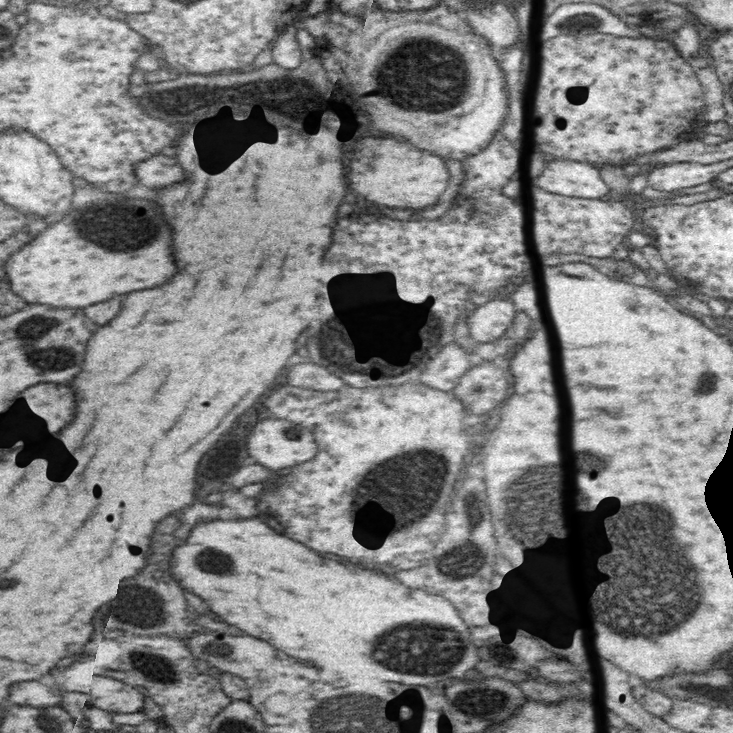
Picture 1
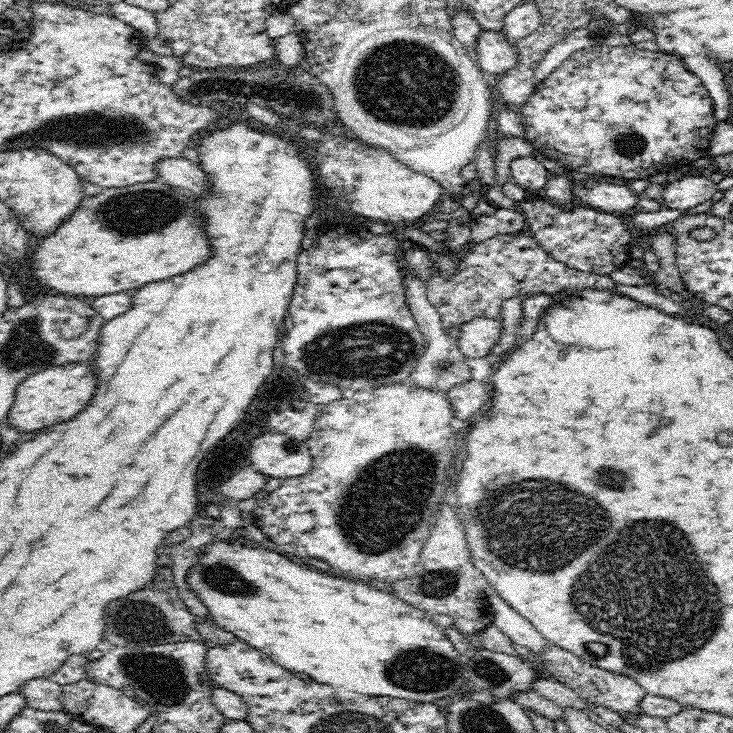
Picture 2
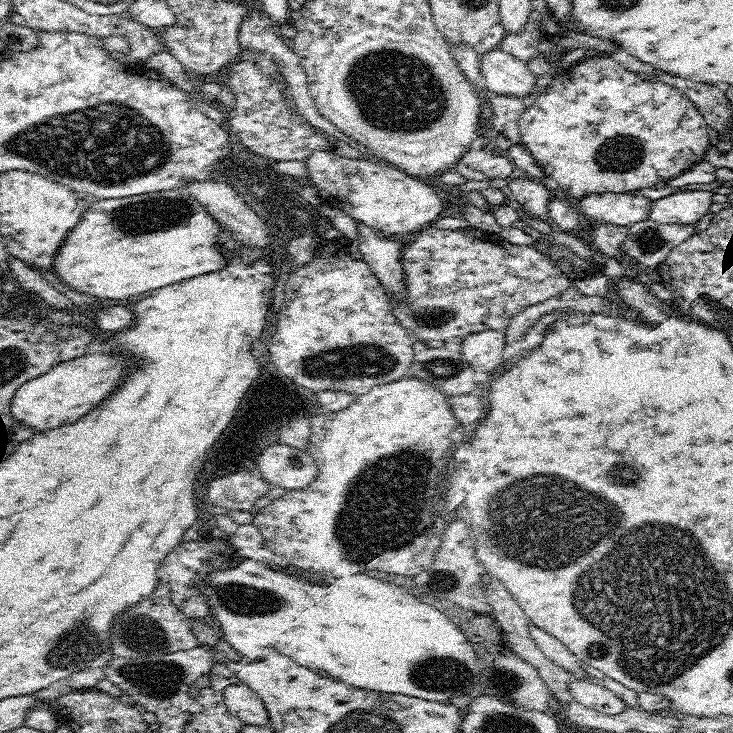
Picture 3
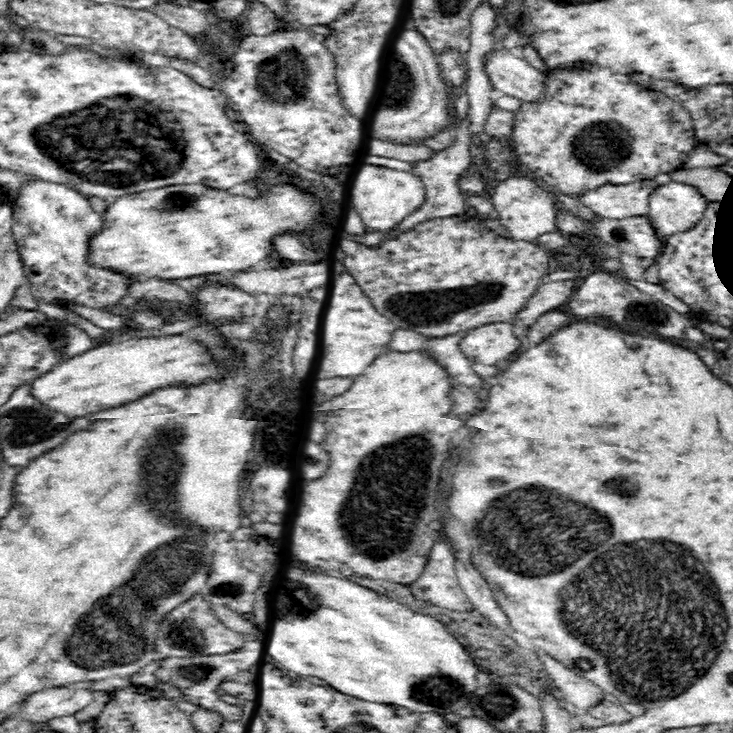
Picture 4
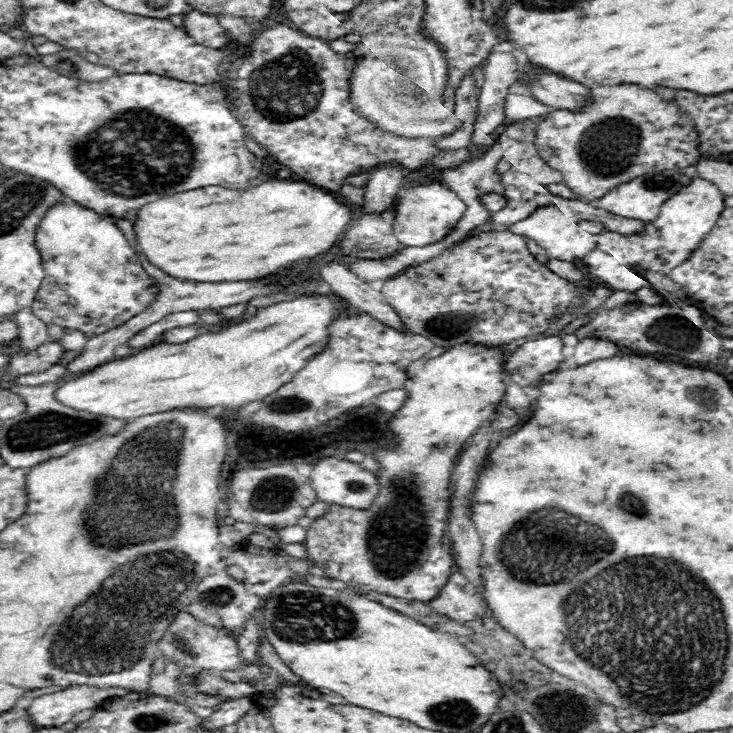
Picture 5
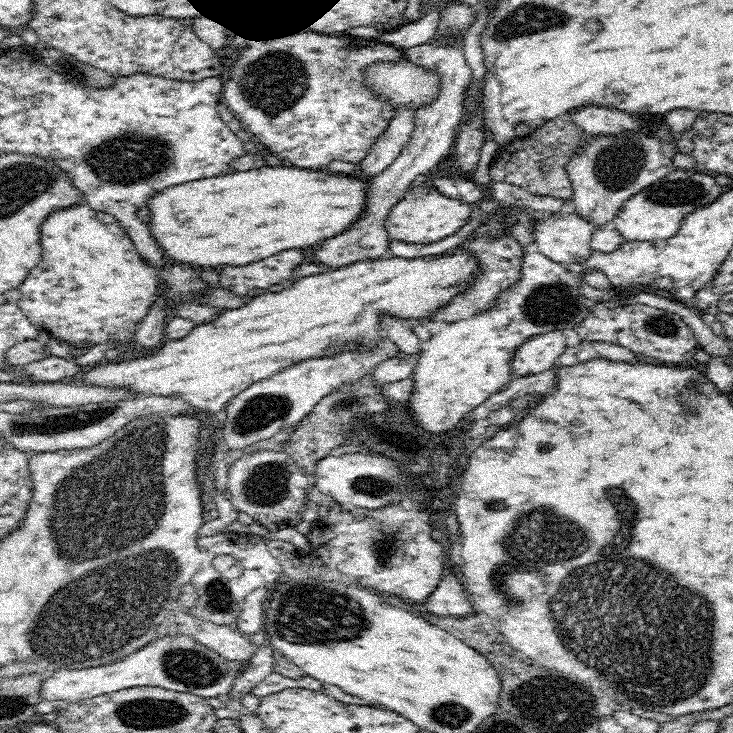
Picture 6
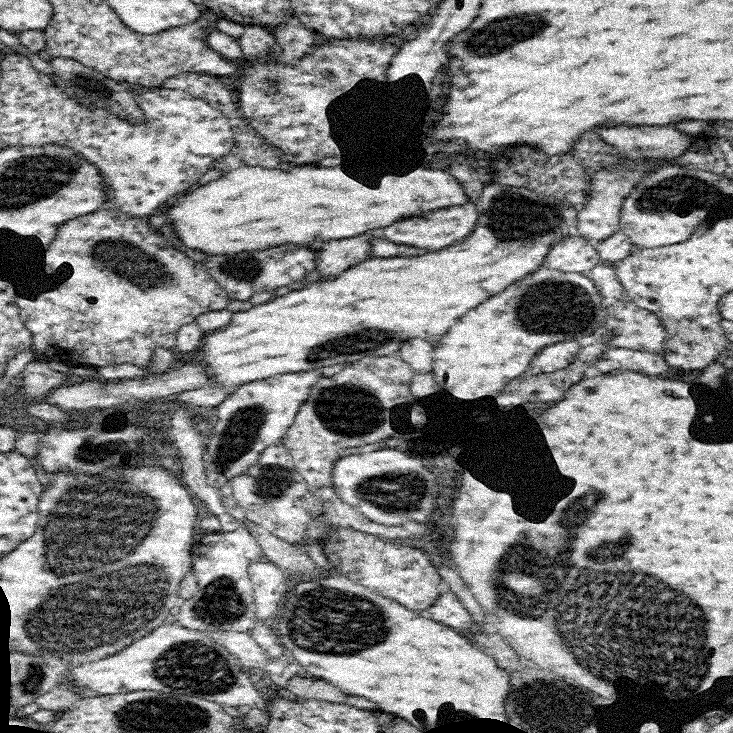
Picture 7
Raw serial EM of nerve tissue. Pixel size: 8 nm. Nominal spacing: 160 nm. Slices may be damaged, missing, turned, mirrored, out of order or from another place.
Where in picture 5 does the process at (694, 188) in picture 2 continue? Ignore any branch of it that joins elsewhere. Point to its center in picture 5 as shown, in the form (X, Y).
(686, 221)

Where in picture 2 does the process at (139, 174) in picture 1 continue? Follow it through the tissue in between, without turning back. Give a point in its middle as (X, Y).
(178, 172)

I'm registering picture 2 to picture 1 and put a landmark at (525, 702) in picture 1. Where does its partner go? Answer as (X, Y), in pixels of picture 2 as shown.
(509, 712)

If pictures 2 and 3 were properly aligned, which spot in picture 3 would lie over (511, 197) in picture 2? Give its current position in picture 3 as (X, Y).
(501, 205)

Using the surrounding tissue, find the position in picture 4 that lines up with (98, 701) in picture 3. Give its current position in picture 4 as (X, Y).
(128, 697)

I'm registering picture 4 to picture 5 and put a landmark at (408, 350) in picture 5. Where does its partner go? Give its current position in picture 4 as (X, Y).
(372, 335)

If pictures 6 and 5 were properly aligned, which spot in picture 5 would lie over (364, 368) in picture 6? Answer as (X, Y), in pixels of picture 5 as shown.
(374, 378)

